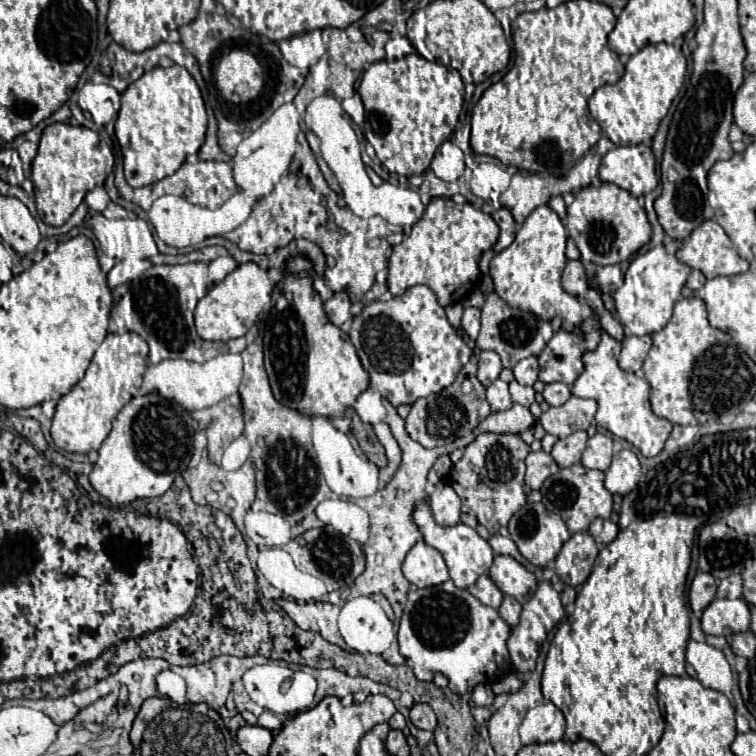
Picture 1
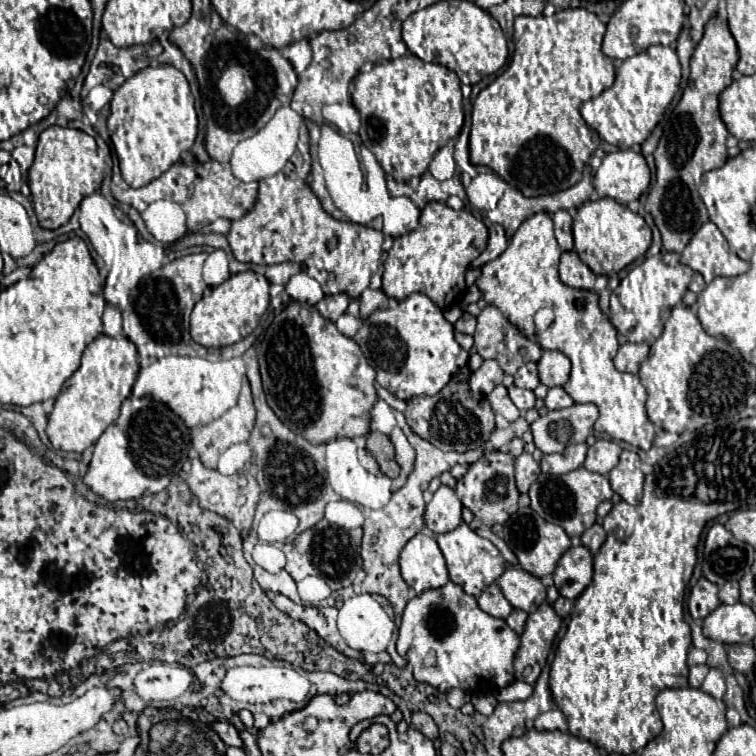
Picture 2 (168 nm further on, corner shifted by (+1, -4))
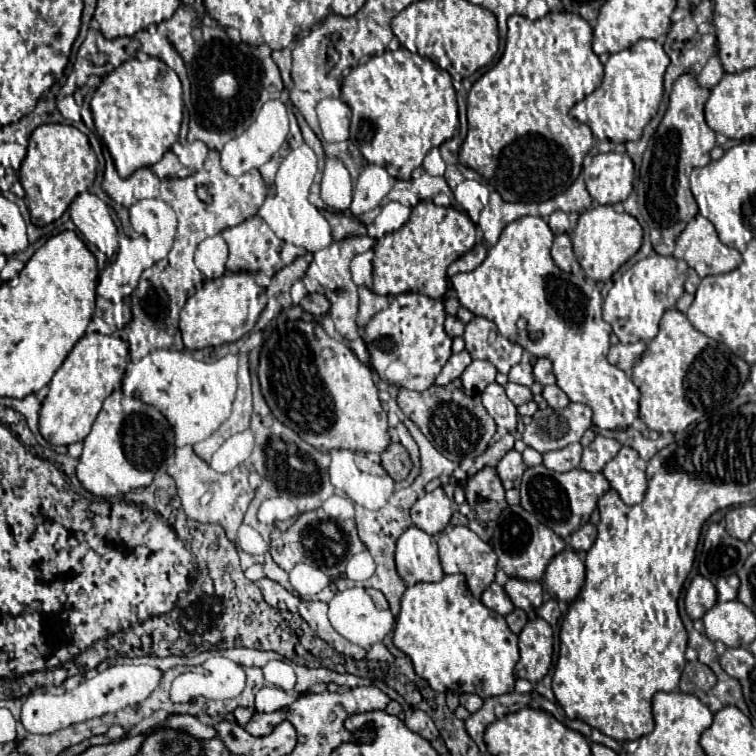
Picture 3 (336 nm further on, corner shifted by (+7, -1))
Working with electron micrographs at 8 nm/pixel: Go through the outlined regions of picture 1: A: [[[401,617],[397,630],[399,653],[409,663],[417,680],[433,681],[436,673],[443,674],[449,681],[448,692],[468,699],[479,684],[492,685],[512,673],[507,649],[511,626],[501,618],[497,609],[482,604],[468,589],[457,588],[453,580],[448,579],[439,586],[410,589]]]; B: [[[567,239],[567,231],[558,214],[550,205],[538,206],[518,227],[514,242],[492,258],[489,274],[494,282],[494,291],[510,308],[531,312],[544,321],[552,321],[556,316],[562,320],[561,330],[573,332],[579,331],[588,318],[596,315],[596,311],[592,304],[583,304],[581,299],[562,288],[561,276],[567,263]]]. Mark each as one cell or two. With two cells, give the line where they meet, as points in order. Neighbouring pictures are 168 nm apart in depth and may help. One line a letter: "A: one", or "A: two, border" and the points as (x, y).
A: one
B: one

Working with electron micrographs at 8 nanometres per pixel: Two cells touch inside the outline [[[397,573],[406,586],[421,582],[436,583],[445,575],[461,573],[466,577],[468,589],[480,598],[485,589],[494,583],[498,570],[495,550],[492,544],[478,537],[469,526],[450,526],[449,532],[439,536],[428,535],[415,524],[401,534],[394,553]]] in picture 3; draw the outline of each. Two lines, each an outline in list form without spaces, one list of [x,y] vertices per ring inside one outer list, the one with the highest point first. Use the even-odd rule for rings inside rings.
[[[415,524],[397,540],[394,558],[406,586],[436,583],[446,575],[438,554],[438,536],[428,535]]]
[[[450,526],[449,532],[438,536],[438,554],[445,574],[461,573],[466,577],[468,589],[473,596],[480,598],[485,589],[494,583],[498,570],[495,550],[492,544],[478,537],[469,526]]]

